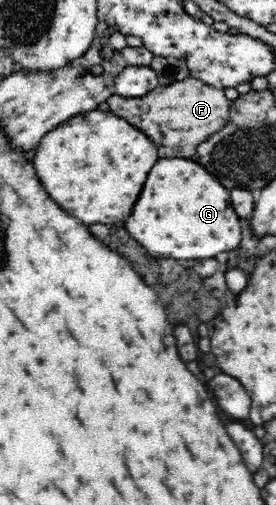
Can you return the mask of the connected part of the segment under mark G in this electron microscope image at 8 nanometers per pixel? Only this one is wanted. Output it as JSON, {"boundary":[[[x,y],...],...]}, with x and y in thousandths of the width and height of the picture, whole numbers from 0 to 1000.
{"boundary":[[[576,315],[547,335],[482,426],[453,438],[475,469],[540,501],[620,513],[750,513],[873,481],[880,438],[851,422],[830,378],[692,315]]]}

